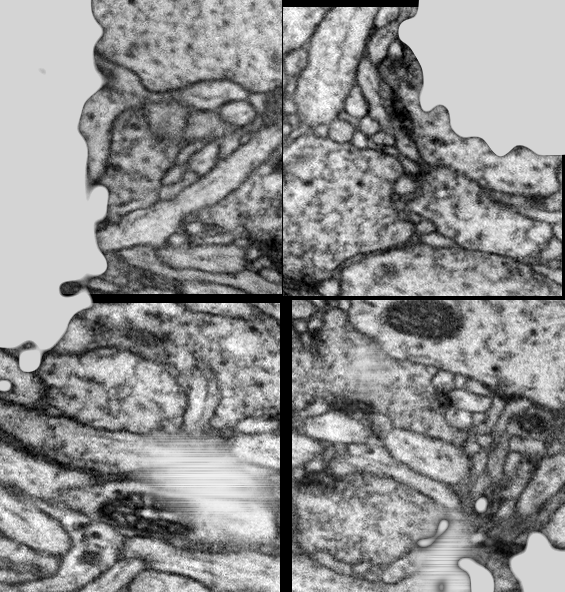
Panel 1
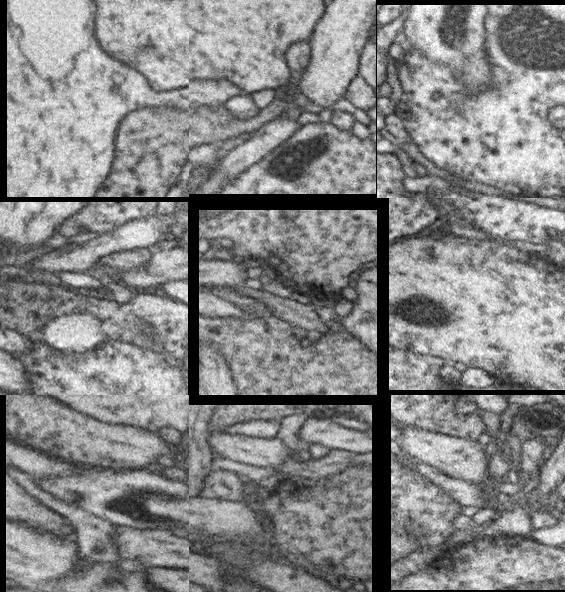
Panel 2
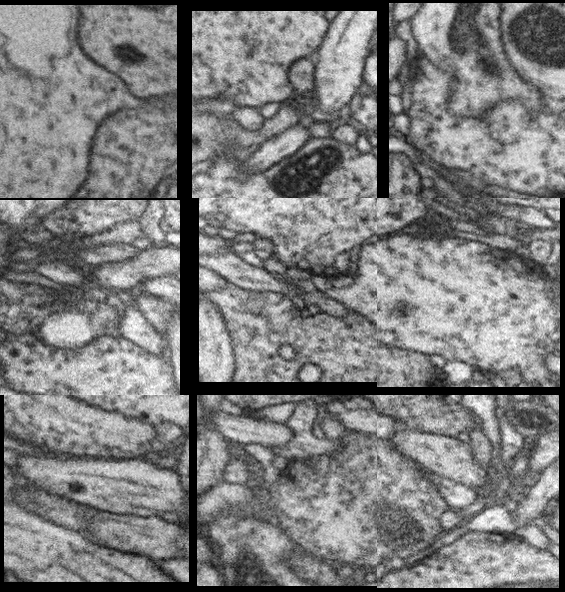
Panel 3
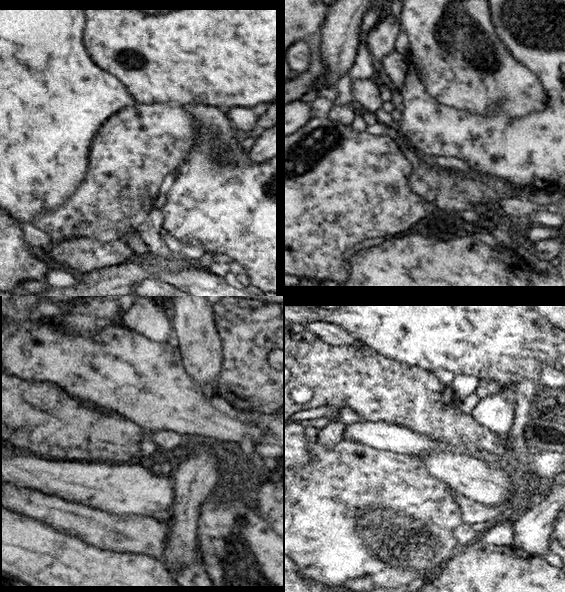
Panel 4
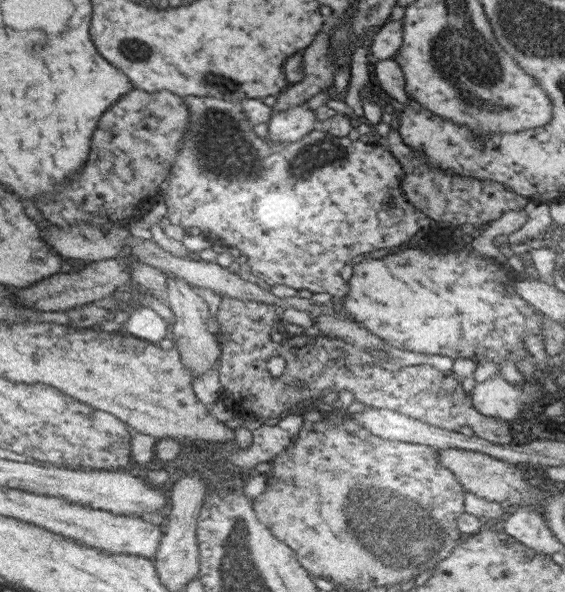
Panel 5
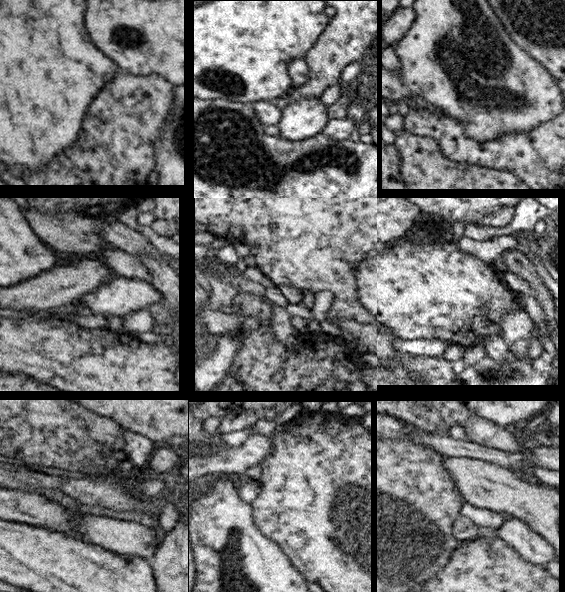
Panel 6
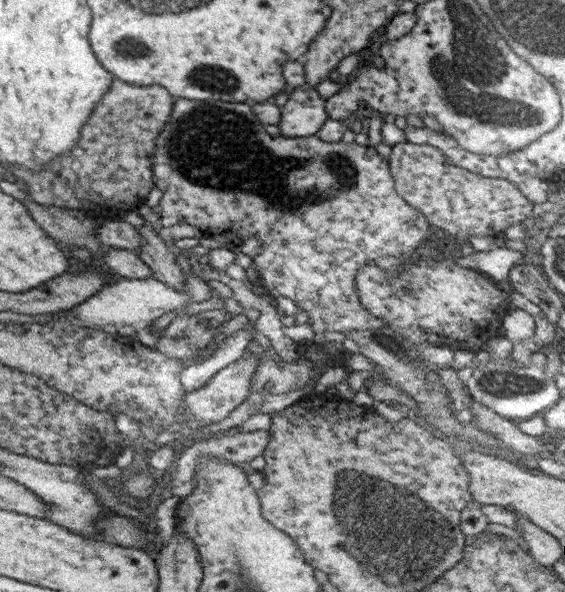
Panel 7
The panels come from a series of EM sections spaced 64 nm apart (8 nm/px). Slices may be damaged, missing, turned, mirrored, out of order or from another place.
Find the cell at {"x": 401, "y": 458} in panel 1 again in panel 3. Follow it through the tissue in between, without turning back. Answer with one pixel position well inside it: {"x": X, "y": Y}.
{"x": 450, "y": 457}

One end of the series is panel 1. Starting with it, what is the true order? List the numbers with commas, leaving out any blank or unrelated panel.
1, 2, 3, 4, 5, 6, 7

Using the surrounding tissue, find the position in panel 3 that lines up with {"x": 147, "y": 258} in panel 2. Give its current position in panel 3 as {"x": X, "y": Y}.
{"x": 138, "y": 256}

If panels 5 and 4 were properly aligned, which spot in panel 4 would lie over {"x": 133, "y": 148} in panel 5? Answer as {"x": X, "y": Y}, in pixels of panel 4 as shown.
{"x": 126, "y": 157}

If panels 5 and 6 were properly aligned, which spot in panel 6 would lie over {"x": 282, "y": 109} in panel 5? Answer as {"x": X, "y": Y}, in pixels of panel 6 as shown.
{"x": 287, "y": 109}

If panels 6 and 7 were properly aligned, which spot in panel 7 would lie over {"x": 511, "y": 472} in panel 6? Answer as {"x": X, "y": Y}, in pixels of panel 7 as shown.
{"x": 518, "y": 467}

